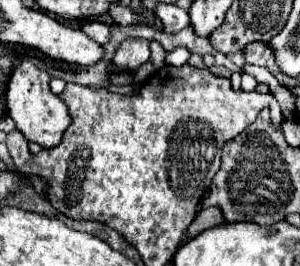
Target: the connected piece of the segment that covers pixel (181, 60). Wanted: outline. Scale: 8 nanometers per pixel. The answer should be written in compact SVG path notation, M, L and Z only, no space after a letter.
M178 47L178 49L174 49L174 51L170 51L166 55L166 63L180 67L180 65L184 65L188 61L188 57L190 57L190 51L186 47Z

